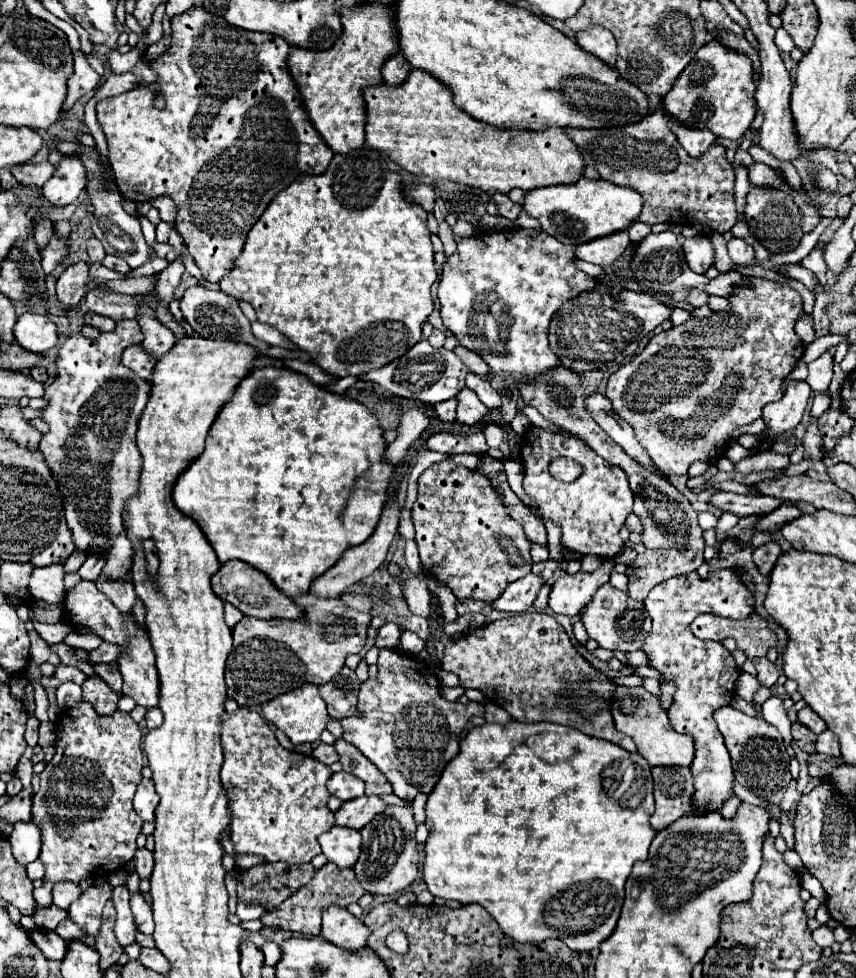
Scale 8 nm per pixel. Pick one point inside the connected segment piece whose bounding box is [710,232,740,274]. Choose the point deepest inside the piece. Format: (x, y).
(724, 264)

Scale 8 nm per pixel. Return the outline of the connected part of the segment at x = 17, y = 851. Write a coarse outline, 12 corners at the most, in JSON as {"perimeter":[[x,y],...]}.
{"perimeter":[[32,822],[14,824],[8,836],[20,864],[40,854],[40,828]]}

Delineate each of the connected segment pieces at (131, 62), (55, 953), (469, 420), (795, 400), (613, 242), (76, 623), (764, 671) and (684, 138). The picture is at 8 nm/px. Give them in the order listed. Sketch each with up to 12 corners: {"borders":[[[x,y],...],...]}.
{"borders":[[[92,44],[94,52],[107,58],[115,74],[129,72],[143,55],[133,48],[126,54]],[[28,930],[52,962],[66,956],[66,940],[52,930]],[[472,390],[456,396],[456,420],[476,426],[488,412]],[[790,380],[784,398],[764,406],[766,430],[752,448],[794,430],[802,420],[810,386]],[[616,232],[576,248],[576,258],[612,266],[630,246]],[[82,580],[66,620],[122,648],[122,694],[156,708],[160,682],[146,632]],[[768,658],[752,660],[758,682],[772,688],[778,680],[778,670]],[[668,116],[674,136],[694,158],[702,156],[716,136],[676,124]]]}

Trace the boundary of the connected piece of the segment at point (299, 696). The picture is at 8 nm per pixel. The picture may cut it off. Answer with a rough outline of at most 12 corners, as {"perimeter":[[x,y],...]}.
{"perimeter":[[318,686],[262,706],[292,744],[312,744],[328,726]]}

